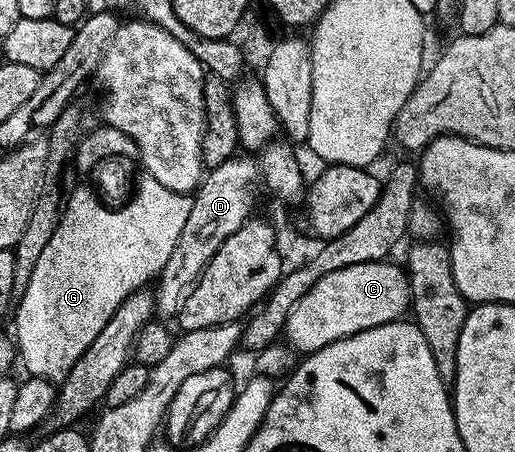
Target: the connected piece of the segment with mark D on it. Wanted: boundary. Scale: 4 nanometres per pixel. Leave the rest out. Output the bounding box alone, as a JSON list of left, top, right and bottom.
[154,153,260,321]

